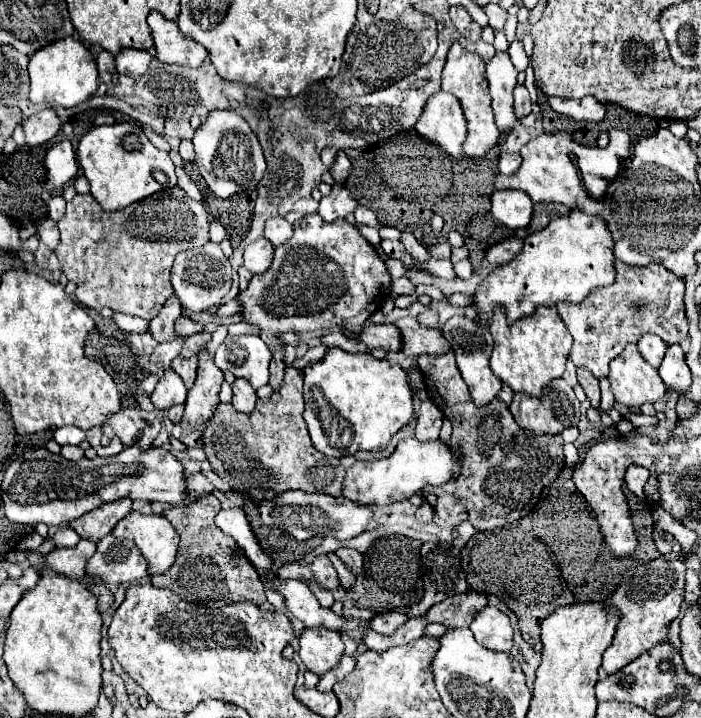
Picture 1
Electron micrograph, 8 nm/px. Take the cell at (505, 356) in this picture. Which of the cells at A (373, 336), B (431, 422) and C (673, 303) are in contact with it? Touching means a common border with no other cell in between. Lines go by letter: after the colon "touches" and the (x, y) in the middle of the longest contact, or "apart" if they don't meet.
A: apart
B: apart
C: touches (567, 330)

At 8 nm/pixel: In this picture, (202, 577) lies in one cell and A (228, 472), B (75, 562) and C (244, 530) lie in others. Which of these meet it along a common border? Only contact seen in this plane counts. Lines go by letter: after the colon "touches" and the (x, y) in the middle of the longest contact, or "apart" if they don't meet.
A: apart
B: apart
C: touches (236, 542)

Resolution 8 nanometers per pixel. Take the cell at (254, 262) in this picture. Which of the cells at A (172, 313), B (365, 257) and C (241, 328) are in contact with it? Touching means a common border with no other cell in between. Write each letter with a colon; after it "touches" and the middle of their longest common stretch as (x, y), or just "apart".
A: apart
B: touches (268, 267)
C: apart

